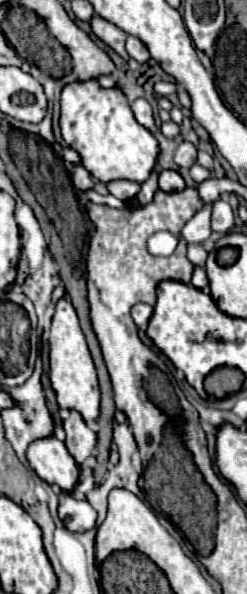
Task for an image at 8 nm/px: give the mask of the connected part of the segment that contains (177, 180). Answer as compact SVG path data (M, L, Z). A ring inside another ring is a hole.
M161 171L159 175L159 189L161 191L183 191L185 189L185 181L177 171Z

